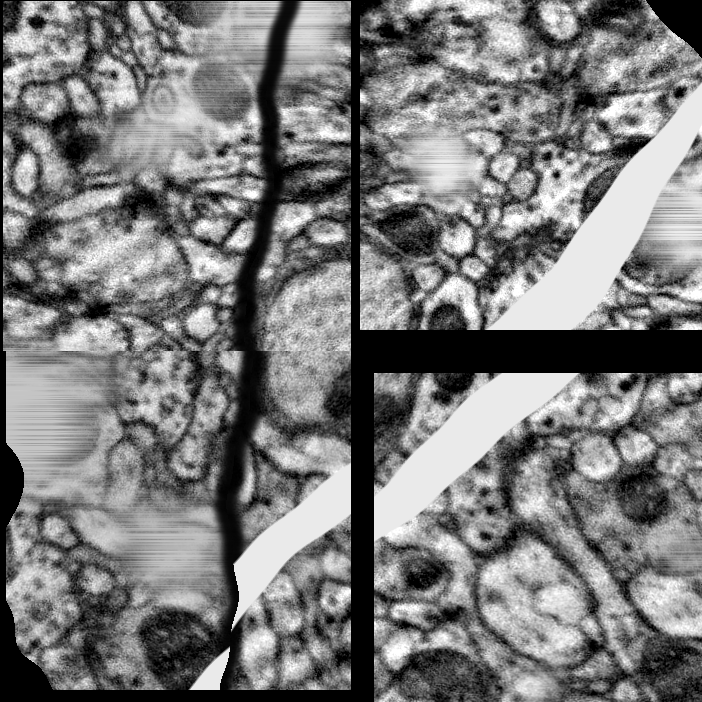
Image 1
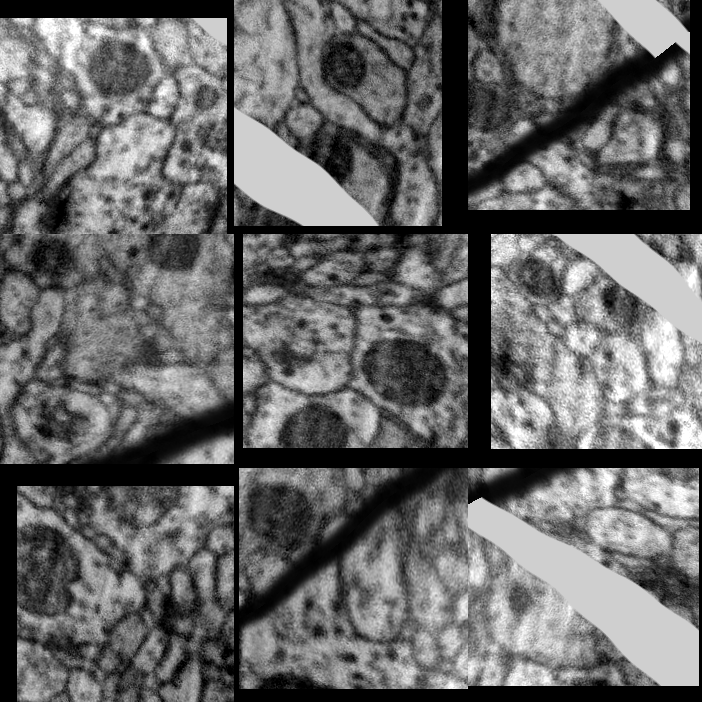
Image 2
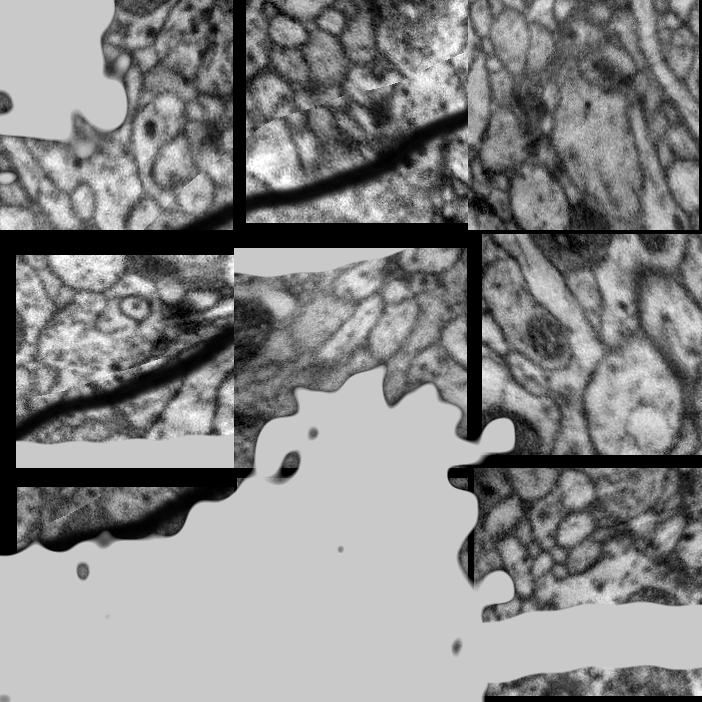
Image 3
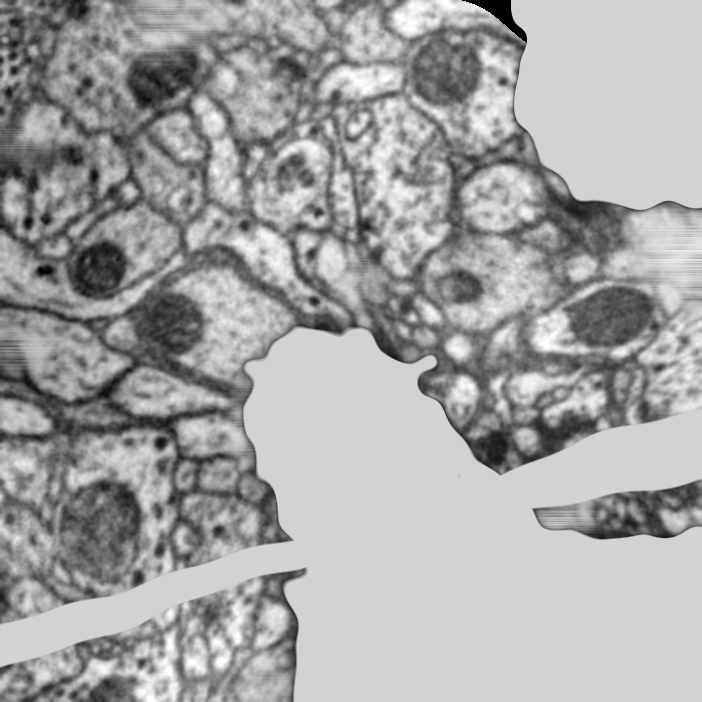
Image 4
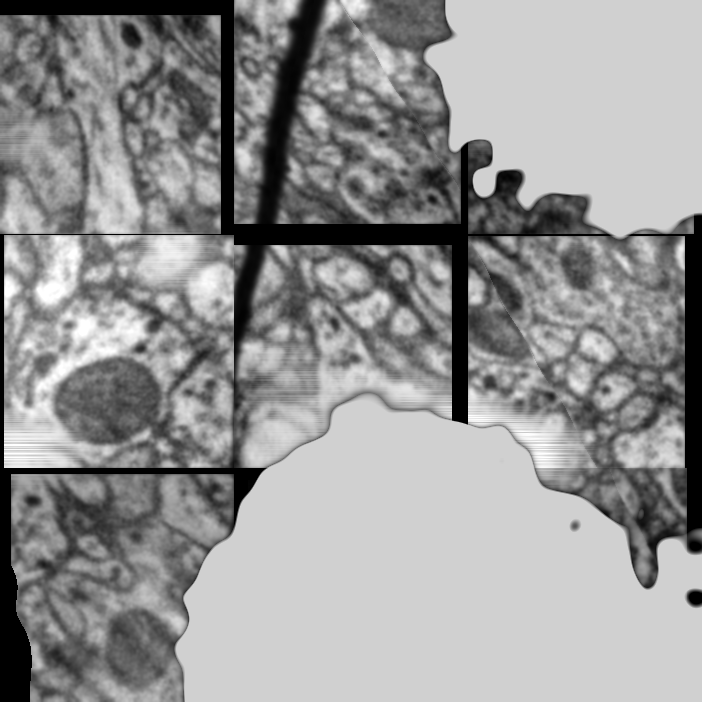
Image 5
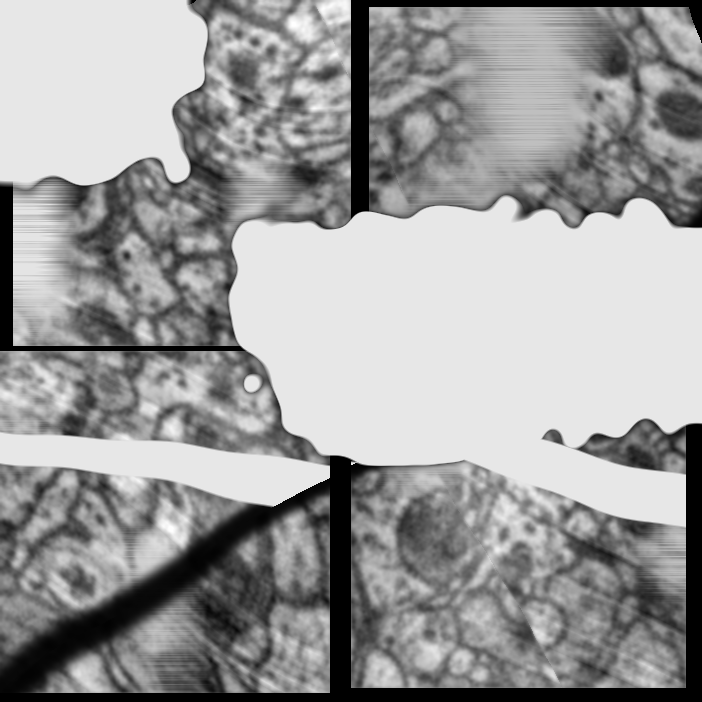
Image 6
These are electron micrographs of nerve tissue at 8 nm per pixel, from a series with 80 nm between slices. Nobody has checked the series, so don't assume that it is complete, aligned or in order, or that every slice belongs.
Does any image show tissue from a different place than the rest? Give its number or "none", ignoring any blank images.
none

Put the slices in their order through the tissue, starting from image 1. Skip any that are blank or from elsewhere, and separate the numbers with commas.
1, 3, 5, 2, 4, 6

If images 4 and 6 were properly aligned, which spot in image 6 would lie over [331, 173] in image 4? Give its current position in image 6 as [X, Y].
[52, 529]

